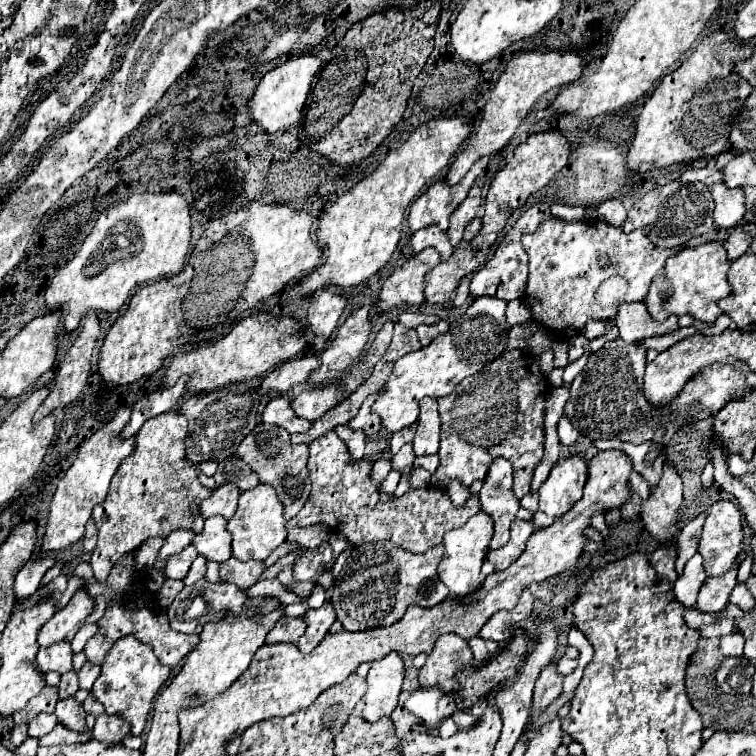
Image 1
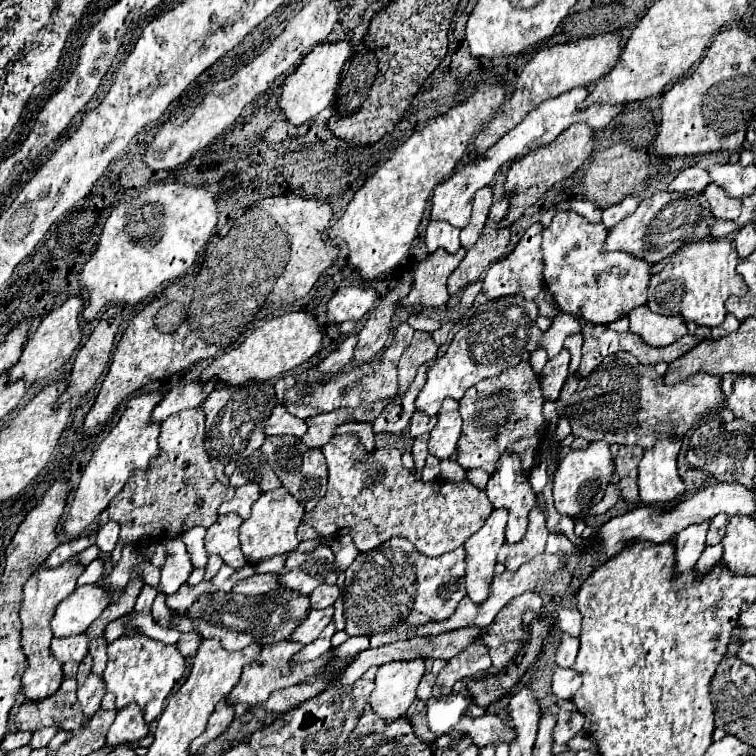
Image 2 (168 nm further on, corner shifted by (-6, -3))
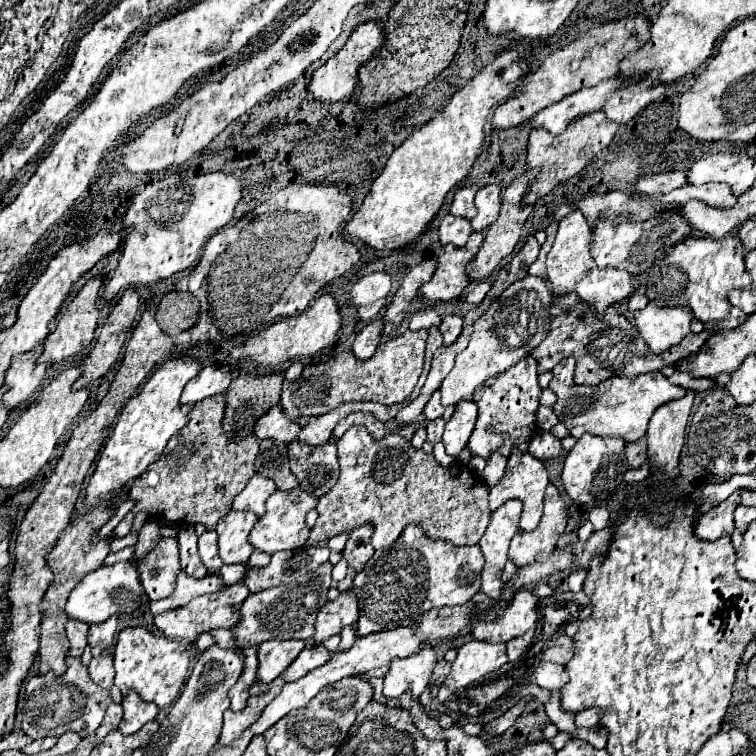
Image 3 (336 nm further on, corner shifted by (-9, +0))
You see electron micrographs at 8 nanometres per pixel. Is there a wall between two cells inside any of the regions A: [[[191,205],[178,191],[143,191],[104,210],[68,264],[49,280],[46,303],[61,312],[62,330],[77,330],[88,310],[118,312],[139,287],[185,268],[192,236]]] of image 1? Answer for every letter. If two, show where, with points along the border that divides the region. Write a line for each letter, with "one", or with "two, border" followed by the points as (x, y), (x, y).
A: one

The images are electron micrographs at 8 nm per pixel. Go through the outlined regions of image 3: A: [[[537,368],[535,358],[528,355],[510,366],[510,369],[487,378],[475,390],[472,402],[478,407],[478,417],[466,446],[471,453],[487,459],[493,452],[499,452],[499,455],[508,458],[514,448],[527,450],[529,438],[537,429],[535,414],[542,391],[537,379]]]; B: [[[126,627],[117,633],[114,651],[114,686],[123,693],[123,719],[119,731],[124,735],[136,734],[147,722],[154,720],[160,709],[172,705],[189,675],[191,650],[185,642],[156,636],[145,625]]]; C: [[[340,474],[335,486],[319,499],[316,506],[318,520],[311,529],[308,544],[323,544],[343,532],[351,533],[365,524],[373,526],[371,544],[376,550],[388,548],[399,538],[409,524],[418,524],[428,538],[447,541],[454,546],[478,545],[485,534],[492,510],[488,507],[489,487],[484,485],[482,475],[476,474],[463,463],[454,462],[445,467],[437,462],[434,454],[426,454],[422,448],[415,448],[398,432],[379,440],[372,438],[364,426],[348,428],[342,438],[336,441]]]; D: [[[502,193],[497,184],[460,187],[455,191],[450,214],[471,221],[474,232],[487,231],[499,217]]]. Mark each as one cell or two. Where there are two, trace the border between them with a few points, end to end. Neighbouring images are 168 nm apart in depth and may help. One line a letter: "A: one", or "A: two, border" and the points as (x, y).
A: one
B: two, border (124, 695), (133, 690), (145, 701), (154, 702), (160, 708)
C: one
D: two, border (479, 187), (473, 199), (477, 213), (470, 220)

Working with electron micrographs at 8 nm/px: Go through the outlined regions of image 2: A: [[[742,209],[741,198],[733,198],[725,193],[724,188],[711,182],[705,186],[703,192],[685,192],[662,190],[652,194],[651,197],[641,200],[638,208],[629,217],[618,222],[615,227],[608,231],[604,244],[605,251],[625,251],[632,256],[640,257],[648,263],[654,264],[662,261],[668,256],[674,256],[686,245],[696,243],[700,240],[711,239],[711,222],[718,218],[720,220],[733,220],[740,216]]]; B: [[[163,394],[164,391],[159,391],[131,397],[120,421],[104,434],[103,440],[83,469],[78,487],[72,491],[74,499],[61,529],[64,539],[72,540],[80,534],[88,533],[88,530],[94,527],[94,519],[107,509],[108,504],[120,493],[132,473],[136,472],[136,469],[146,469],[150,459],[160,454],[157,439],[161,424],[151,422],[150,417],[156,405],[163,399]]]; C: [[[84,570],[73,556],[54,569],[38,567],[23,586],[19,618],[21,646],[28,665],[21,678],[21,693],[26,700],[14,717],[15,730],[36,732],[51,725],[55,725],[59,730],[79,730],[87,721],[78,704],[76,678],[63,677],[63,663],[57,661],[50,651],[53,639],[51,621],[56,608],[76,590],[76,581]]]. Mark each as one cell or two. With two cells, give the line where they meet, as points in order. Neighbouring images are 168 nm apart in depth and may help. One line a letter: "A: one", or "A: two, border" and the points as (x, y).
A: two, border (703, 191), (711, 213), (715, 217)
B: one
C: two, border (63, 677), (59, 686), (49, 696), (41, 700), (25, 700)

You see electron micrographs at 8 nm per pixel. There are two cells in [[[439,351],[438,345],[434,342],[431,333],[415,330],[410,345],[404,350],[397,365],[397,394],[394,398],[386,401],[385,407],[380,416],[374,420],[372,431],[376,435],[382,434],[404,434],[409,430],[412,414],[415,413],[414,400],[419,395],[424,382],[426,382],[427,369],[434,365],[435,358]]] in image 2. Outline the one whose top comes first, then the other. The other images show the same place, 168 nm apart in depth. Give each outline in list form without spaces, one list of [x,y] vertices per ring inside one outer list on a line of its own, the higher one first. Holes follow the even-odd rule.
[[[415,330],[410,345],[404,350],[397,365],[397,392],[406,392],[414,380],[420,365],[427,364],[437,358],[438,345],[431,333]]]
[[[432,360],[427,364],[420,365],[406,392],[397,393],[394,398],[386,401],[380,416],[371,423],[373,433],[394,435],[408,432],[412,414],[415,413],[414,400],[426,382],[427,369],[434,363],[435,360]]]

